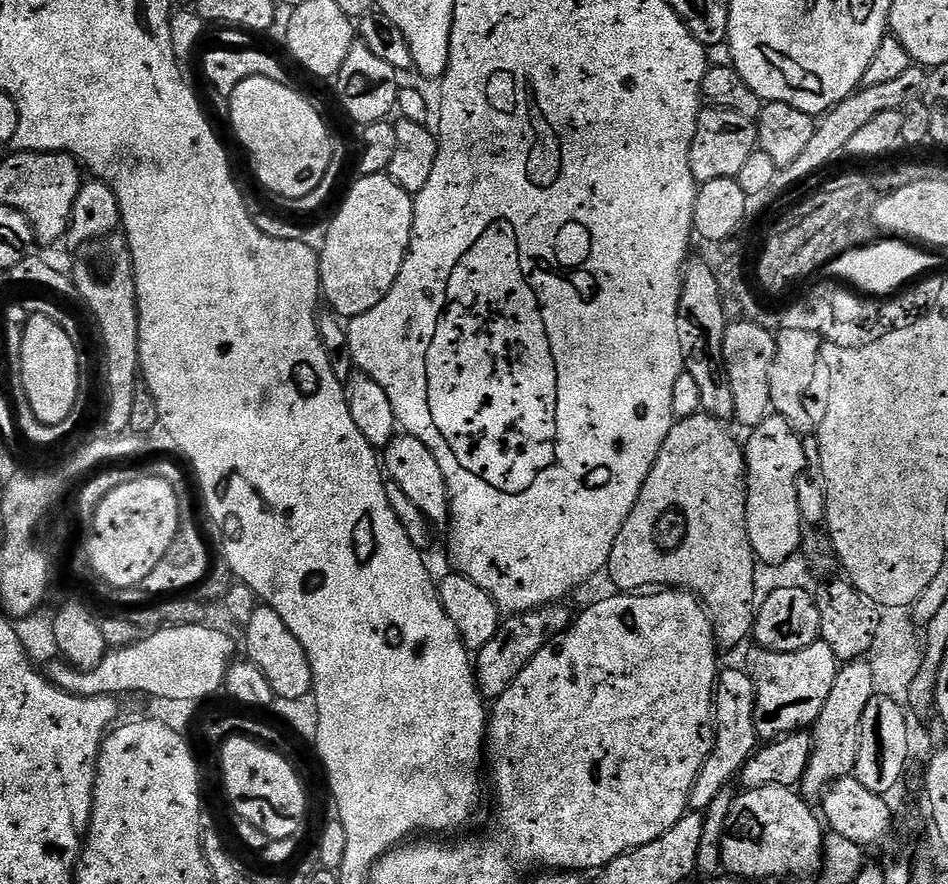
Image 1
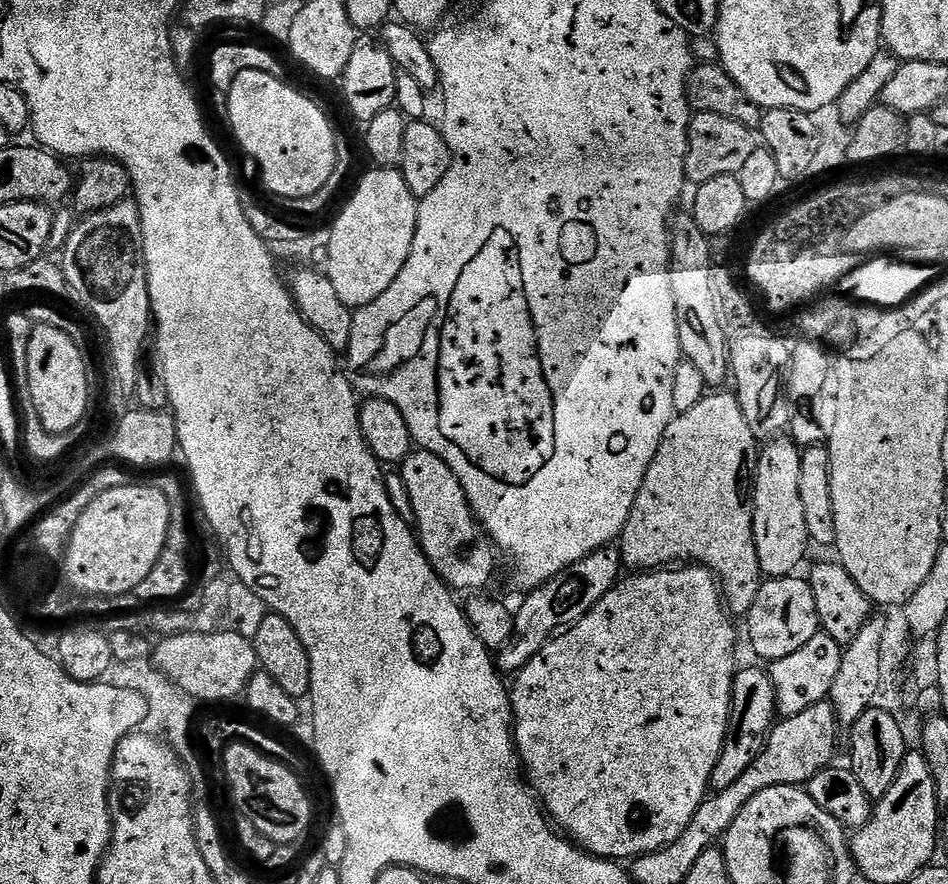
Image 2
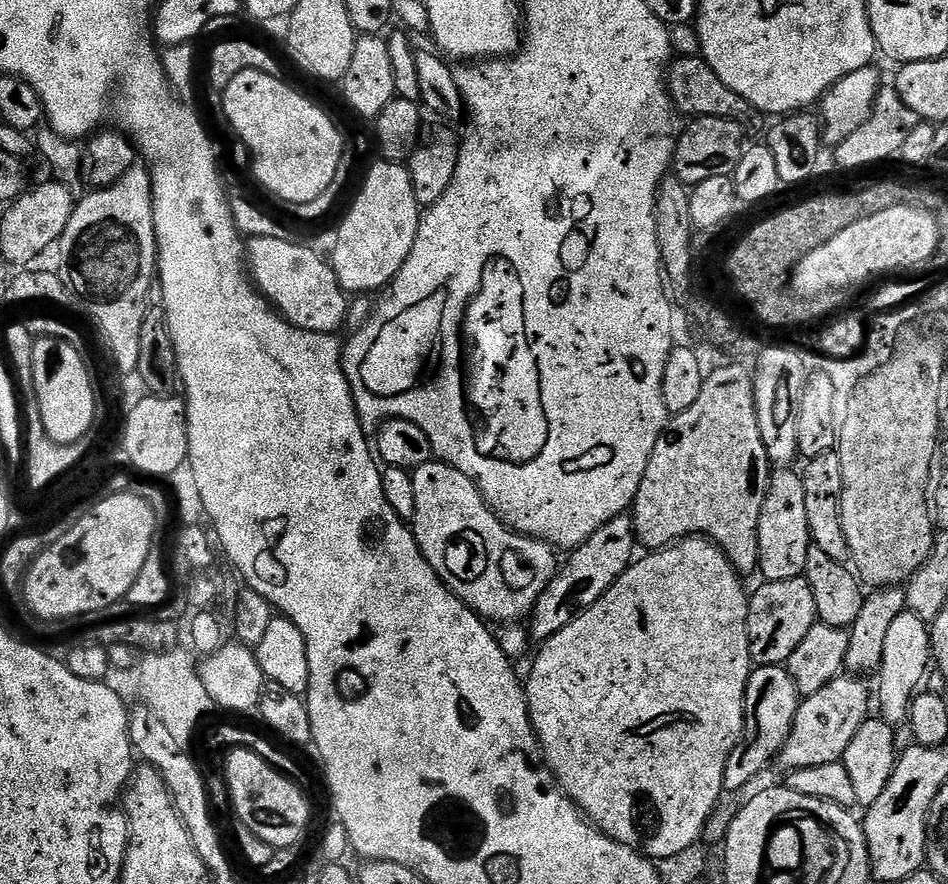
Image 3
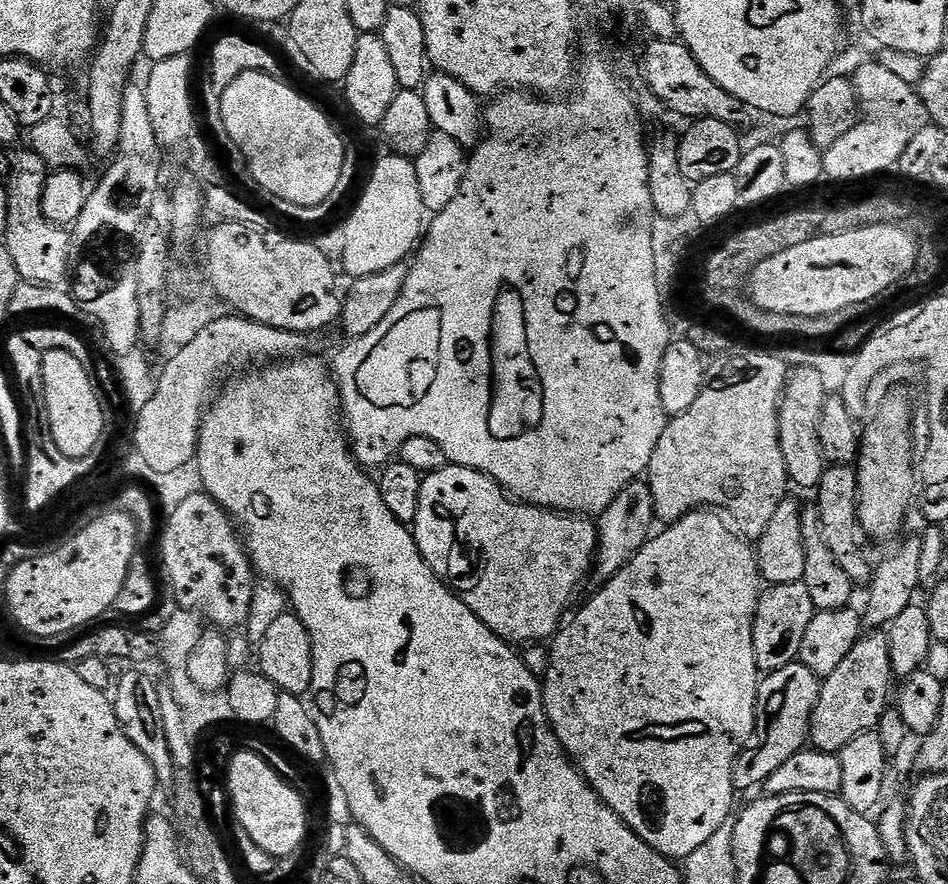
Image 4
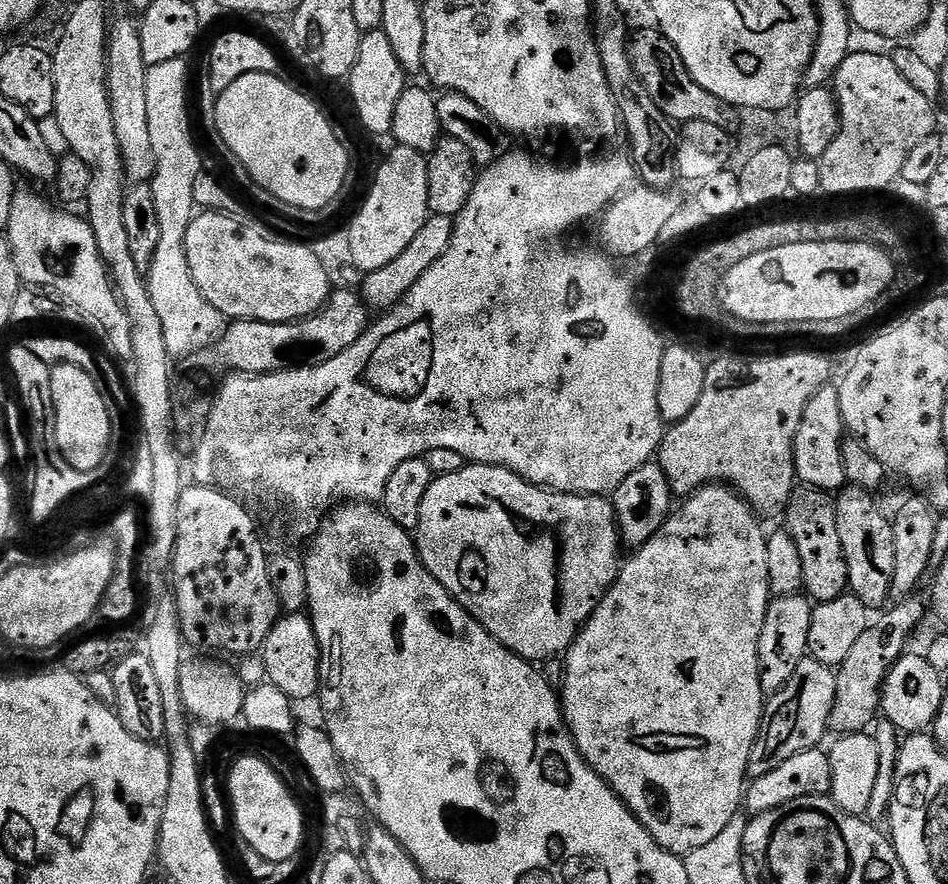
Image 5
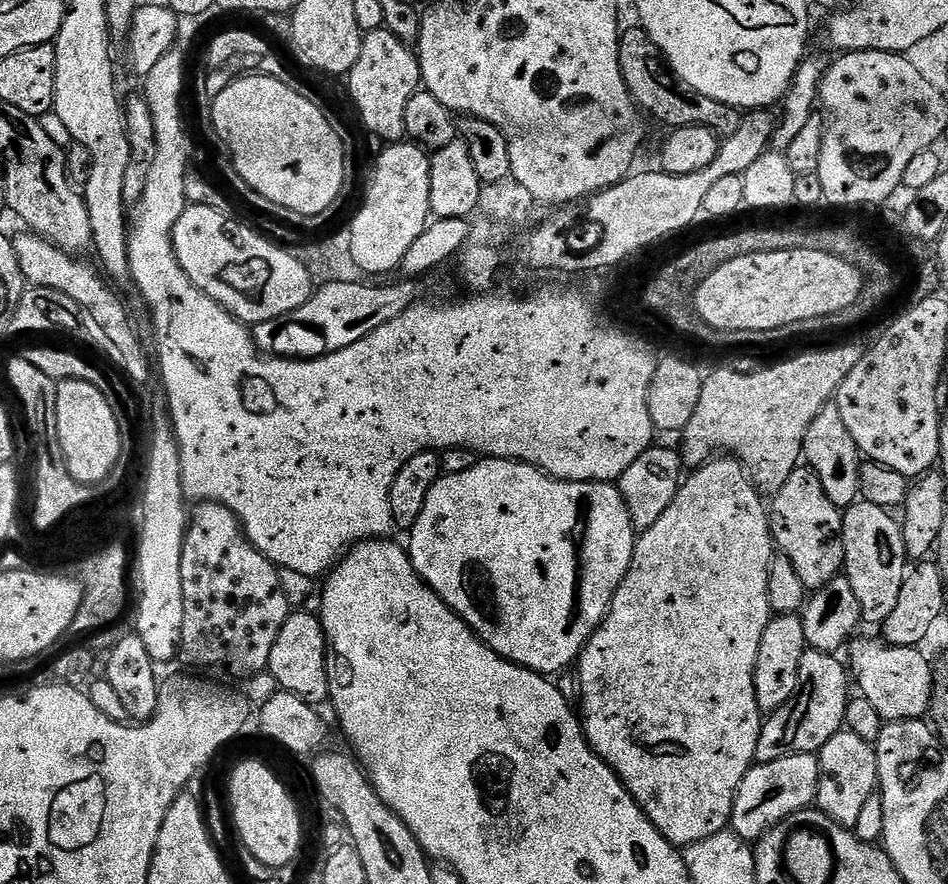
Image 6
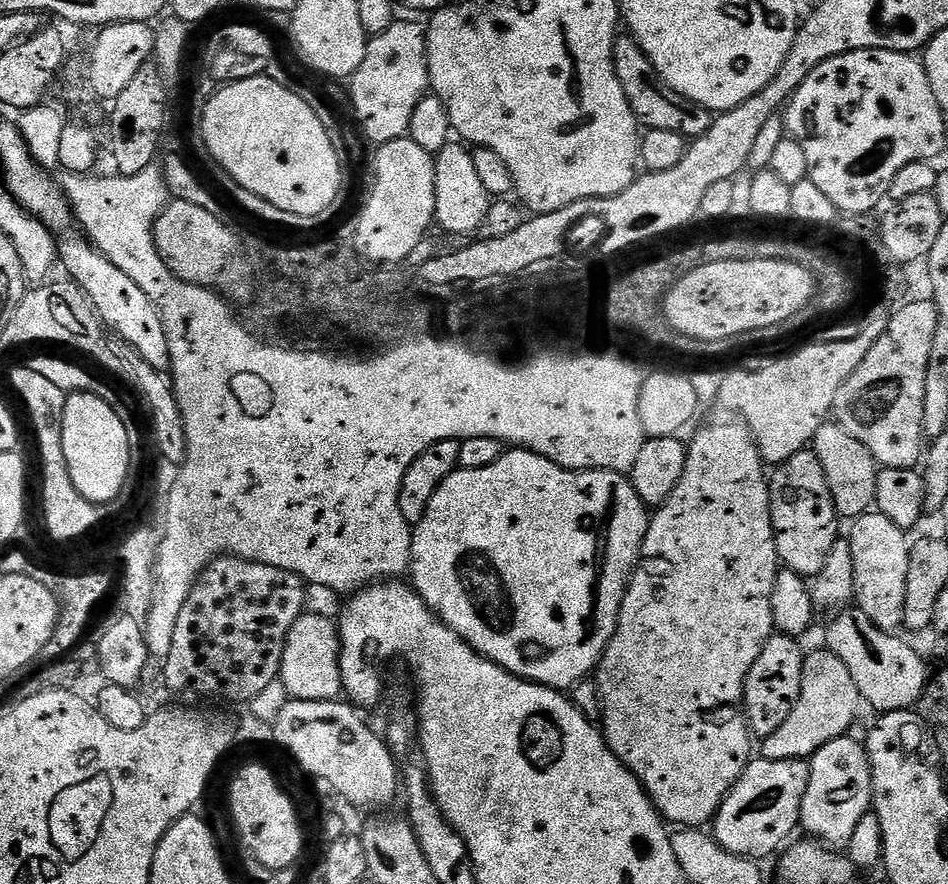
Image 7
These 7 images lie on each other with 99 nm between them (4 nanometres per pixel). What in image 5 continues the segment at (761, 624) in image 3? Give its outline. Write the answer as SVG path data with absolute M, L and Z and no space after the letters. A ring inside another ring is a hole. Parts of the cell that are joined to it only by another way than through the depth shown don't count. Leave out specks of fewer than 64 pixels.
M804 594L778 596L769 600L766 622L762 622L762 634L758 638L760 681L765 694L782 690L782 686L786 686L790 678L794 678L794 670L798 670L798 662L802 662L808 655L813 607L813 601Z

